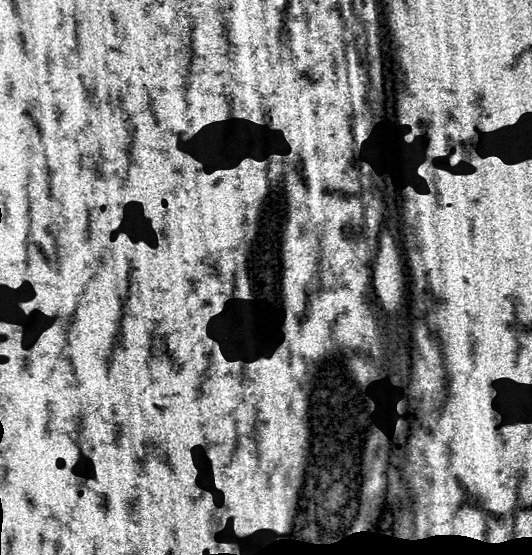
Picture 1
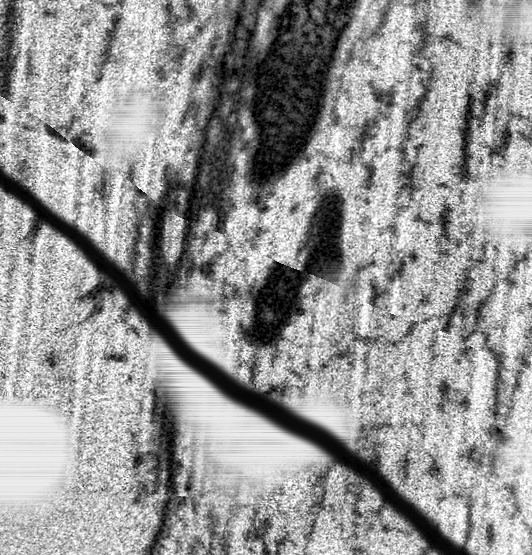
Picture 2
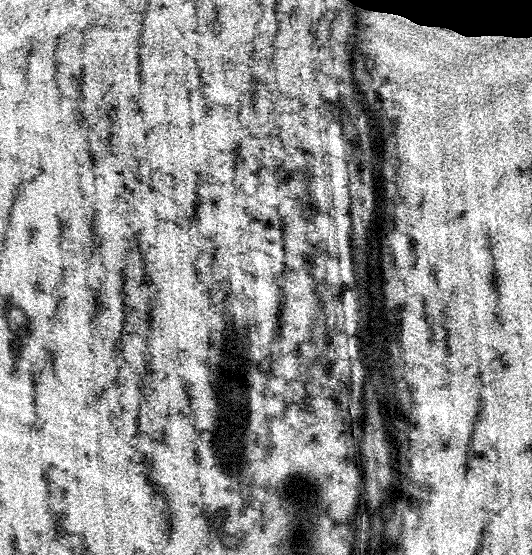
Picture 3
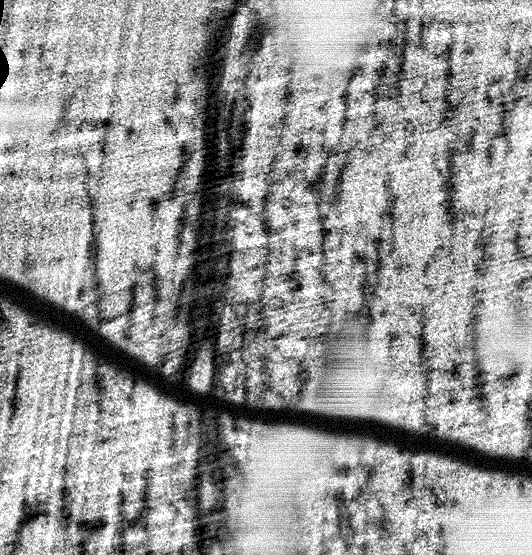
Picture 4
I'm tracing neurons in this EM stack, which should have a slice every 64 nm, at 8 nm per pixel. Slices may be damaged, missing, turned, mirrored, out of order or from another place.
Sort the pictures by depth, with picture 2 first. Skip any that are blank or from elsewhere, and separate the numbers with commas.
2, 1, 3, 4

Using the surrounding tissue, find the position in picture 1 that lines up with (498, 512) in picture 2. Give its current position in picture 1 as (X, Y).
(17, 45)

